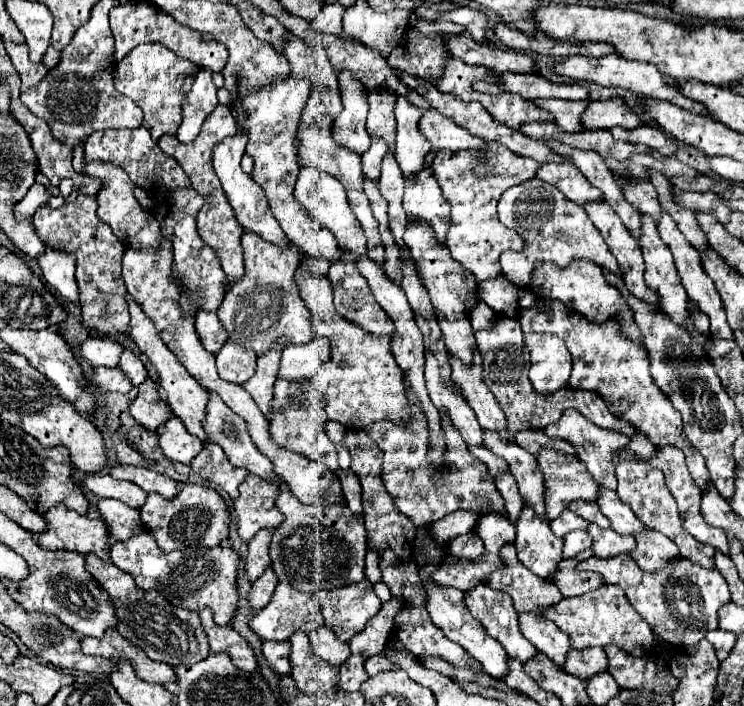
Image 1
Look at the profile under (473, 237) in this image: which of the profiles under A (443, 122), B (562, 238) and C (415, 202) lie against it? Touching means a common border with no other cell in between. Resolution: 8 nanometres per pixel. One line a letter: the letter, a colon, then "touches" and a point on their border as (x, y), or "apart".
A: touches (458, 150)
B: touches (509, 227)
C: touches (442, 195)

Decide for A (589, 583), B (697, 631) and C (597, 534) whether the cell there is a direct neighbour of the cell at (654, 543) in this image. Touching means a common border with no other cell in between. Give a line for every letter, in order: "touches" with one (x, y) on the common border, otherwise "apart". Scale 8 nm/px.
A: apart
B: touches (652, 573)
C: touches (635, 544)

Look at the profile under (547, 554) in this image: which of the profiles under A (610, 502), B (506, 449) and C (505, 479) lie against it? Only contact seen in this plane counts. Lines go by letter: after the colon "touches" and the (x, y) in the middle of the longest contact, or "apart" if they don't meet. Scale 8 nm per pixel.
A: apart
B: touches (535, 511)
C: touches (520, 512)

